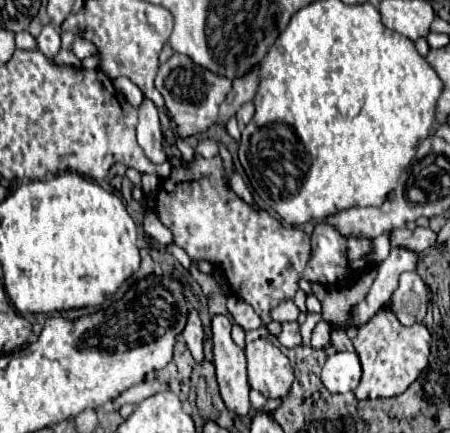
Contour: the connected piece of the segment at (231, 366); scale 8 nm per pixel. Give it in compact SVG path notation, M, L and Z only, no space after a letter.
M215 315L211 327L213 327L215 369L217 369L217 381L221 387L221 397L229 411L237 413L239 417L245 417L251 411L245 353L231 339L229 317Z

